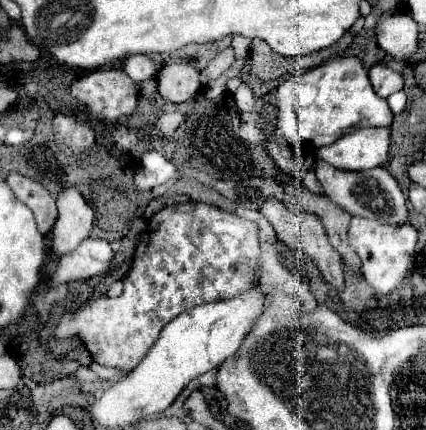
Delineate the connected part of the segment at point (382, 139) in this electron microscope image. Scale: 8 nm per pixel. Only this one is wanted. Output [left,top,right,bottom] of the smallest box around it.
[316,130,390,170]

